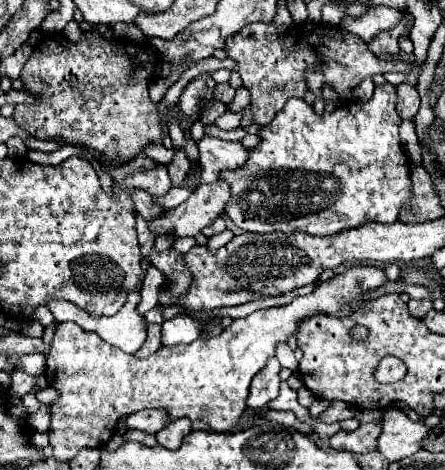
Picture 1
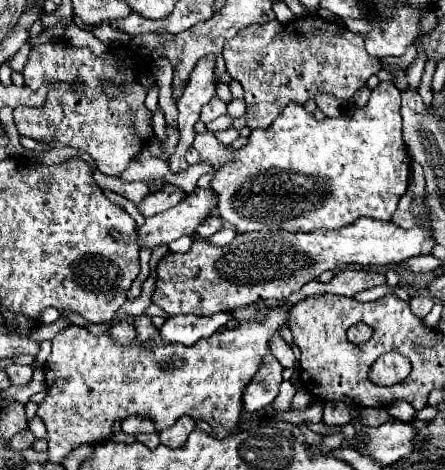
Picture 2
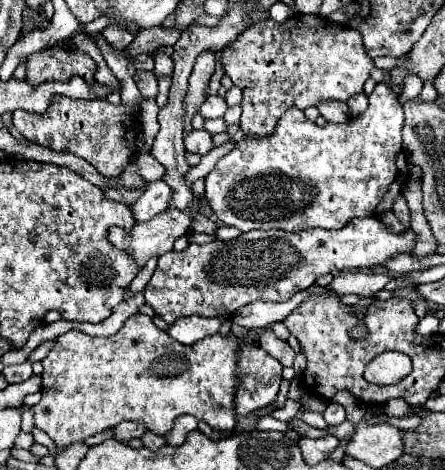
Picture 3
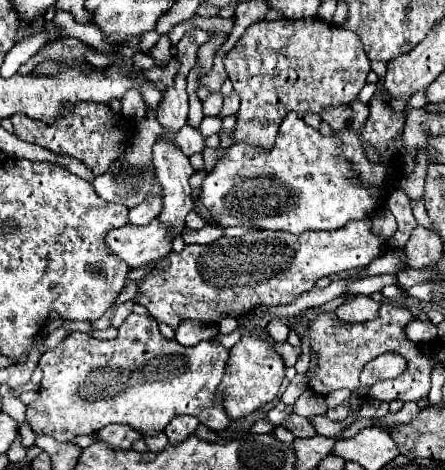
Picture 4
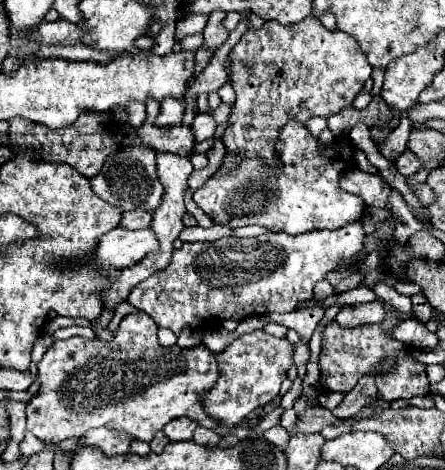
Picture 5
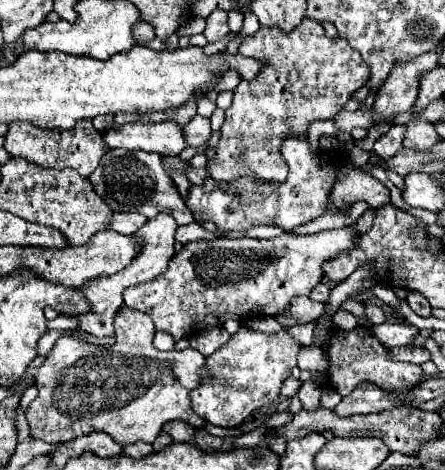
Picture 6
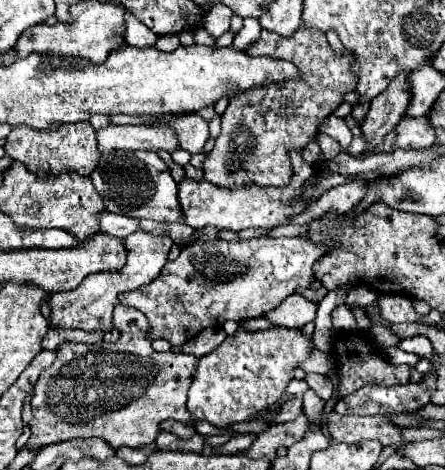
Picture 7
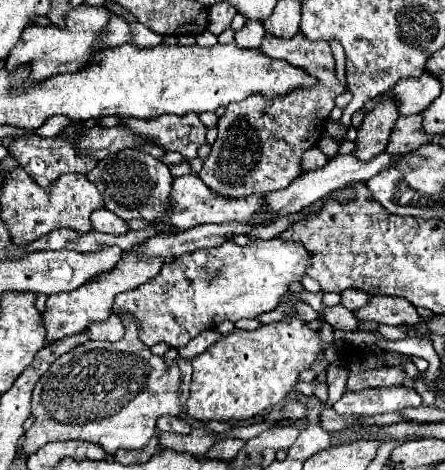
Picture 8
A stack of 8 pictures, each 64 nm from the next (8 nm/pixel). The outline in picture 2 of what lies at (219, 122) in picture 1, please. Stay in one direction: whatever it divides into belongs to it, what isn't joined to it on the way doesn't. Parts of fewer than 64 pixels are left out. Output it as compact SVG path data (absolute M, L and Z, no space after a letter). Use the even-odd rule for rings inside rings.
M224 114L224 116L220 116L220 118L216 118L216 120L212 120L212 122L208 122L208 124L206 124L206 128L208 128L210 132L228 130L230 126L232 126L232 118L230 118L228 114Z

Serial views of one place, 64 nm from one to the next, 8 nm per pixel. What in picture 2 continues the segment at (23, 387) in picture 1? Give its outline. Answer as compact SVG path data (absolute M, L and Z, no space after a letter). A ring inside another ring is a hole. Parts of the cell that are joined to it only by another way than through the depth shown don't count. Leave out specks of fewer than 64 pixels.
M10 364L10 366L6 366L6 374L8 374L8 378L10 378L10 382L14 386L22 386L22 384L30 382L32 372L34 372L32 366L22 366L22 364Z

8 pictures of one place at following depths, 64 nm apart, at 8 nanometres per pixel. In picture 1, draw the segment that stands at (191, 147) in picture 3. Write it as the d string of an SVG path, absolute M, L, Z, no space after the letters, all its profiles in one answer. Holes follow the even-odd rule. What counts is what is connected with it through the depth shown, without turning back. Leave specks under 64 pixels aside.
M204 136L198 142L198 150L198 164L202 166L200 184L212 184L224 168L240 168L248 158L248 150L240 142L224 142L212 136Z

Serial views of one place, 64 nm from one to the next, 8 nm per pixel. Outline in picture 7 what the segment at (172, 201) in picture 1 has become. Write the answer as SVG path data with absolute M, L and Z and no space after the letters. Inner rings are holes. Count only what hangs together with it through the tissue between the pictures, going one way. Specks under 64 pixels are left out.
M102 212L100 214L100 232L124 238L130 236L132 232L138 230L138 220L132 220L128 216L116 216L112 212Z

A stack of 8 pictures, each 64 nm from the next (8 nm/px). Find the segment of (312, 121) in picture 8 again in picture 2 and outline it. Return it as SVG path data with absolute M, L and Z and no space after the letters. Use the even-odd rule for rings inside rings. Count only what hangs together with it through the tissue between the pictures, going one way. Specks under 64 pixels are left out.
M316 14L294 18L290 26L282 24L282 28L275 22L253 24L241 30L222 50L226 72L244 88L246 126L250 130L266 130L290 102L306 104L320 92L350 100L372 74L384 68L380 60L368 56L364 38L340 22L330 22ZM296 22L307 22L305 36L298 23L296 32Z

